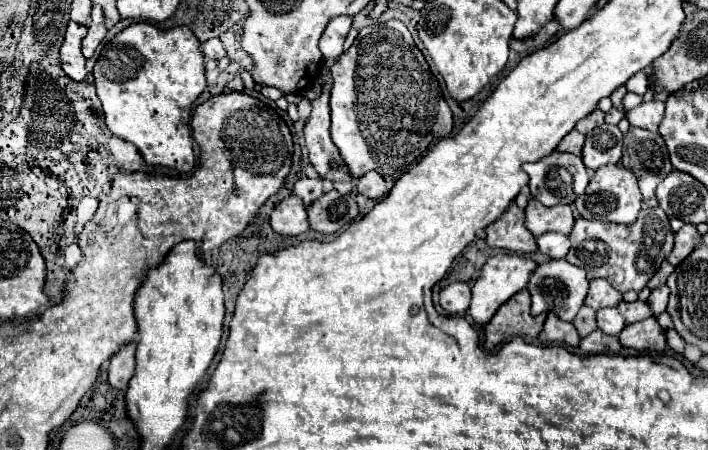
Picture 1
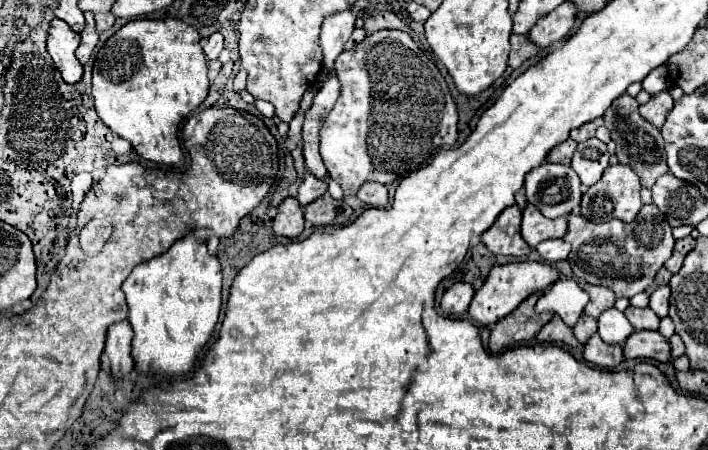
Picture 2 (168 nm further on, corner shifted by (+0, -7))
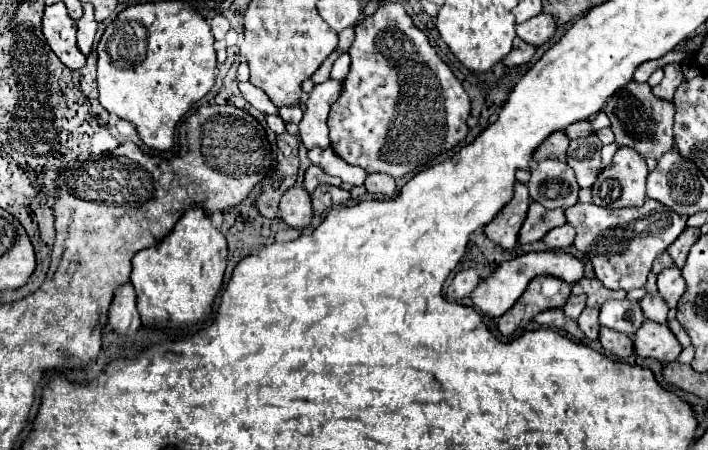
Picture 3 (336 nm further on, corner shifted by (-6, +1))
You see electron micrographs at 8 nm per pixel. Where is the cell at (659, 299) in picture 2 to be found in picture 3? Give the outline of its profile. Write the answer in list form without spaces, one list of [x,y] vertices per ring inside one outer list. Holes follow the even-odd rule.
[[[676,265],[670,269],[664,269],[658,275],[658,293],[666,299],[668,307],[676,307],[684,291],[686,291],[686,281],[682,277],[682,271]]]

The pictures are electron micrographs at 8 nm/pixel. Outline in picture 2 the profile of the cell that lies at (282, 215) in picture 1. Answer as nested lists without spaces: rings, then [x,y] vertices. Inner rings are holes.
[[[288,197],[278,205],[278,211],[280,213],[274,217],[274,225],[272,225],[274,233],[296,239],[304,231],[304,213],[300,203],[294,197]]]

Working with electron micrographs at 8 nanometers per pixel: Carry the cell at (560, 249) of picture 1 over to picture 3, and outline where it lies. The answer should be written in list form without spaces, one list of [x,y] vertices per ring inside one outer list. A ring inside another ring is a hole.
[[[568,223],[554,227],[544,235],[544,243],[548,245],[548,249],[568,249],[572,241],[574,241],[574,227]]]

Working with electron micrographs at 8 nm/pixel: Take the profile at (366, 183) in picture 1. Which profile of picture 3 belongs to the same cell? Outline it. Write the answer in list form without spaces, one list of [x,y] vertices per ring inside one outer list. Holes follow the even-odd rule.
[[[382,173],[368,175],[364,187],[370,195],[376,195],[376,197],[394,197],[396,195],[396,181],[390,175],[382,175]]]

